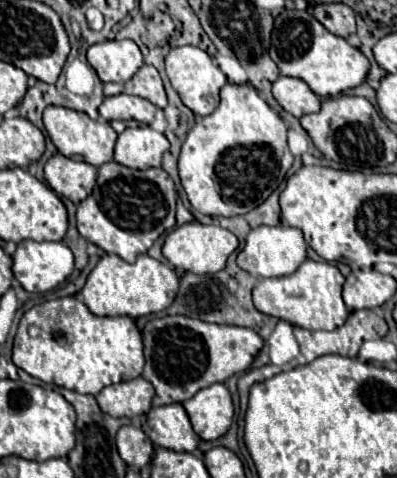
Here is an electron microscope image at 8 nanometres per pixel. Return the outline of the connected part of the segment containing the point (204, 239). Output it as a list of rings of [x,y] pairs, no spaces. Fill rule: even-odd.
[[[197,220],[187,222],[183,226],[173,228],[163,244],[163,256],[173,264],[175,268],[193,272],[193,274],[215,274],[225,268],[227,256],[237,248],[237,238],[229,230],[221,226],[205,226]]]

